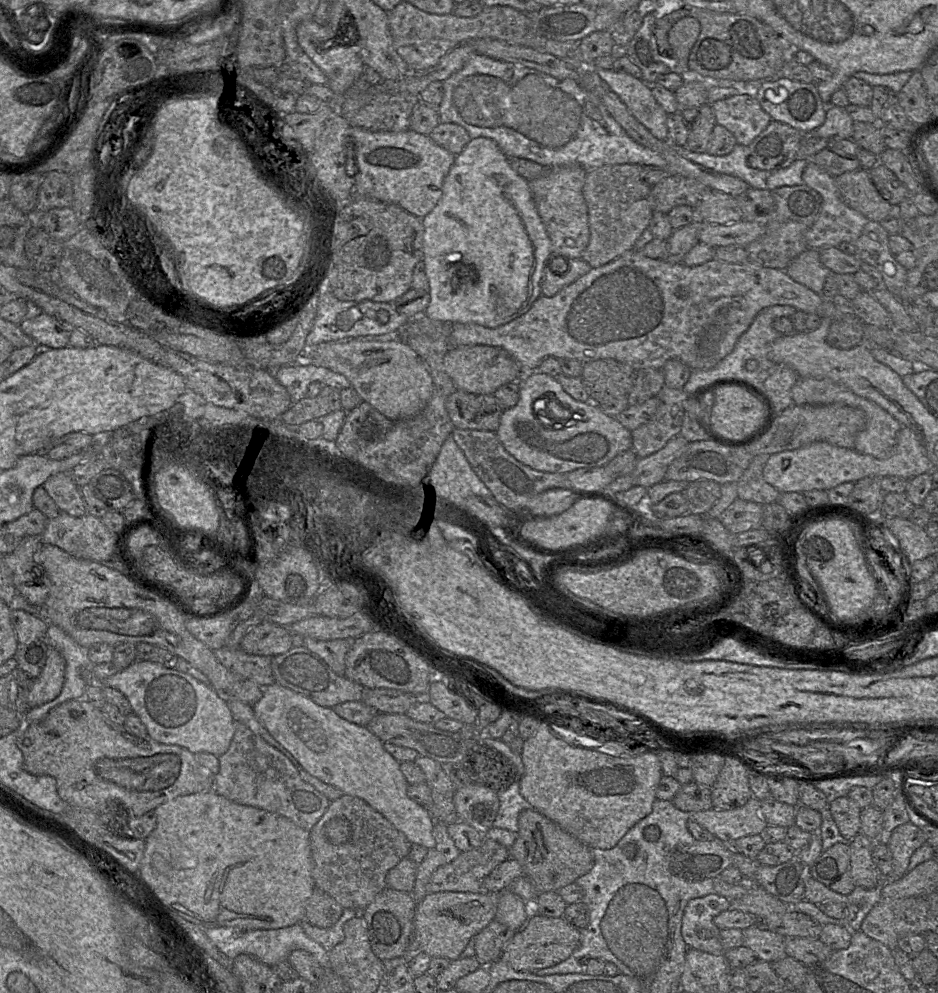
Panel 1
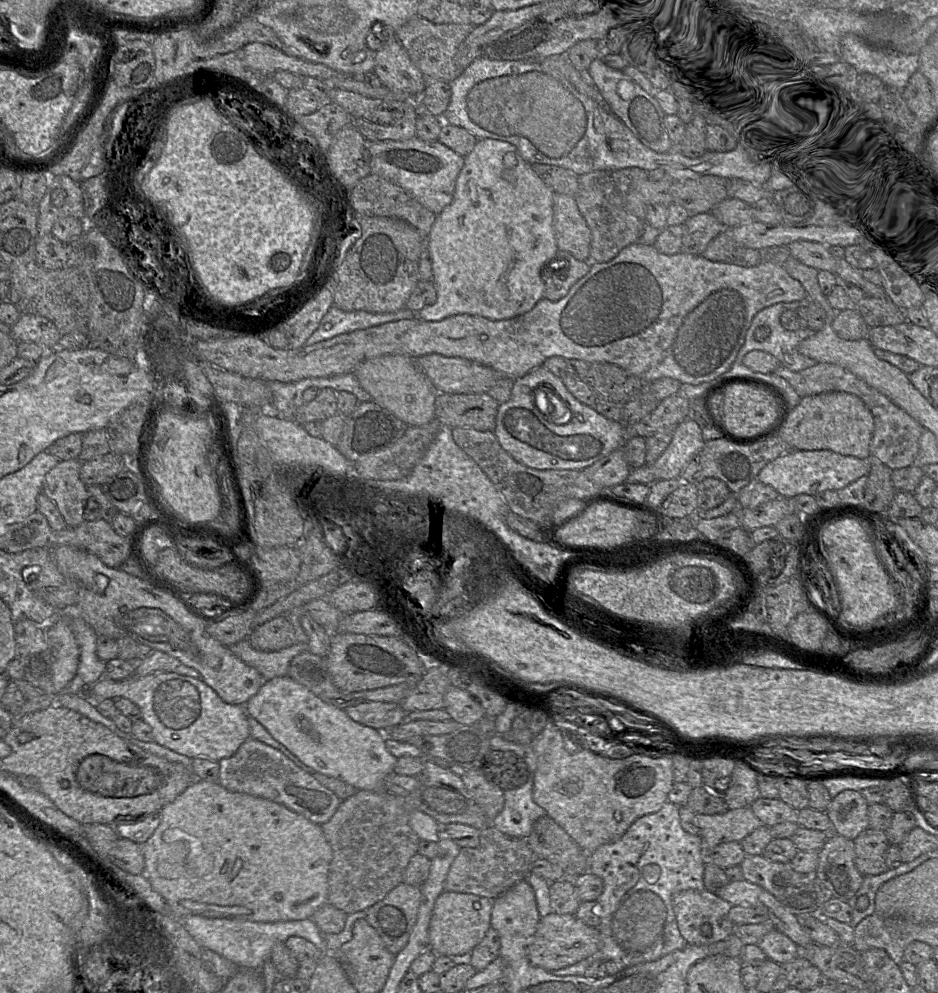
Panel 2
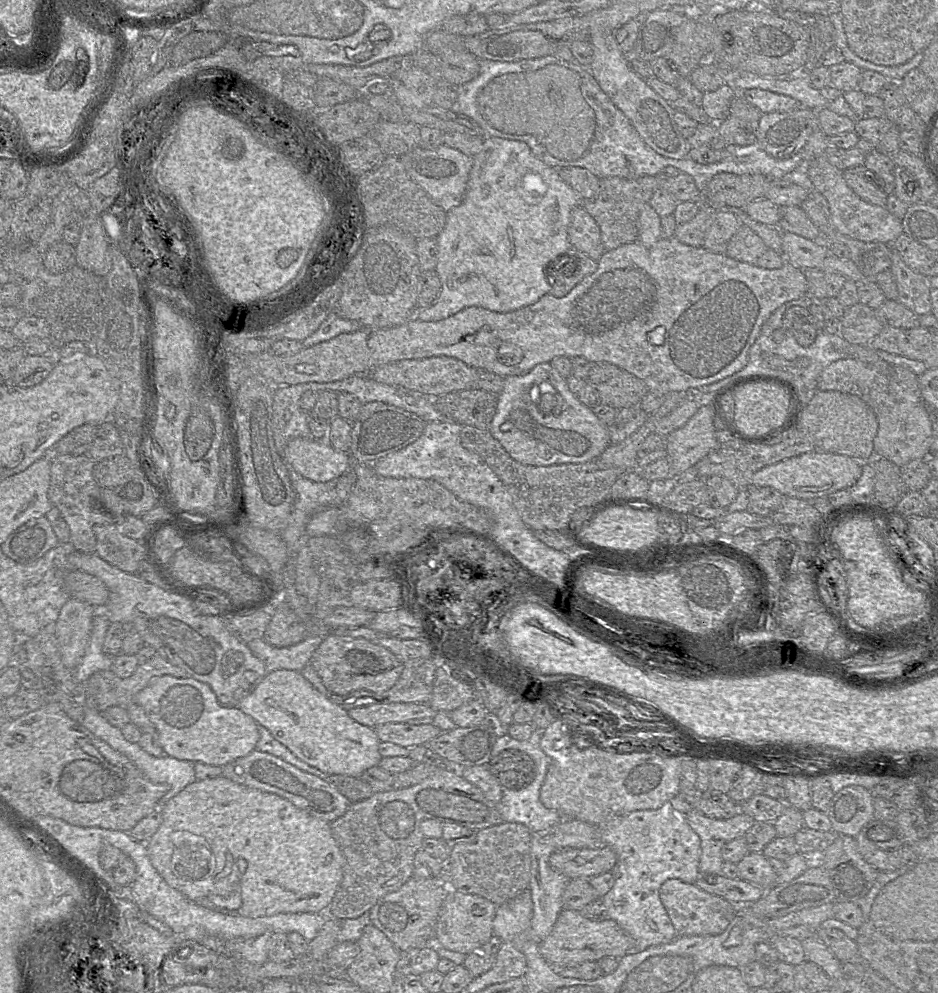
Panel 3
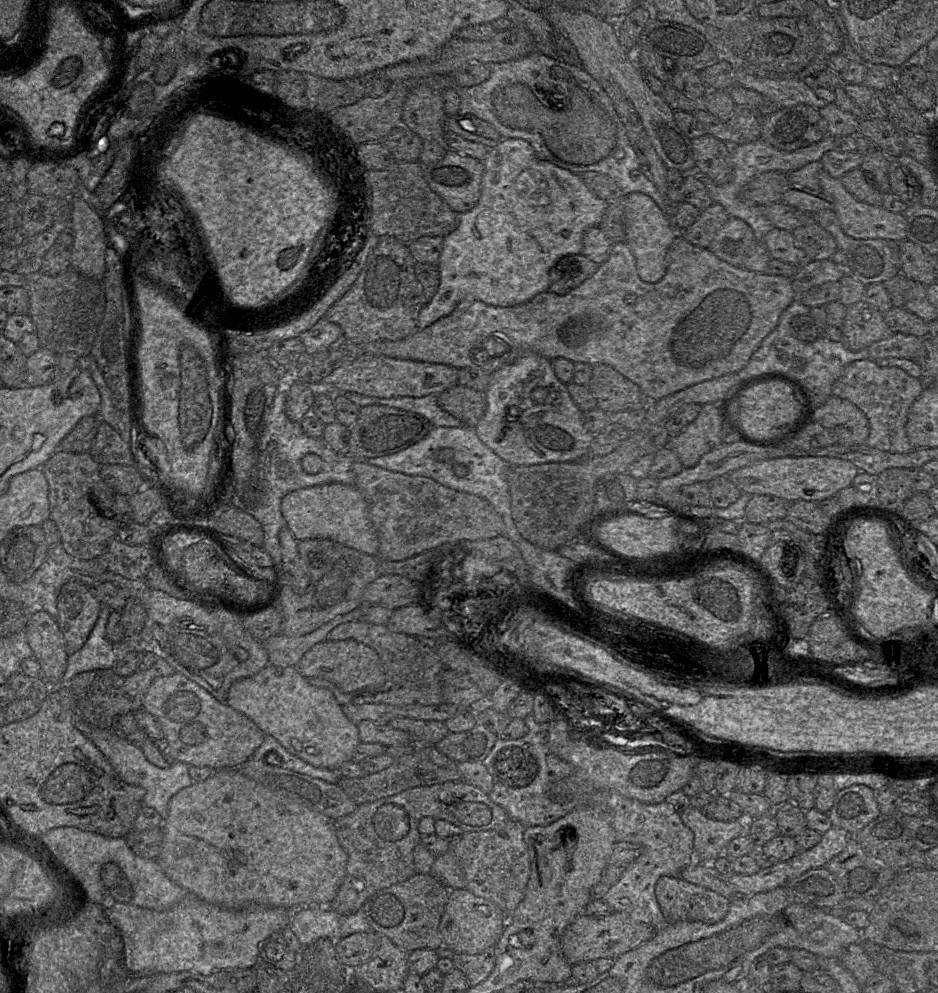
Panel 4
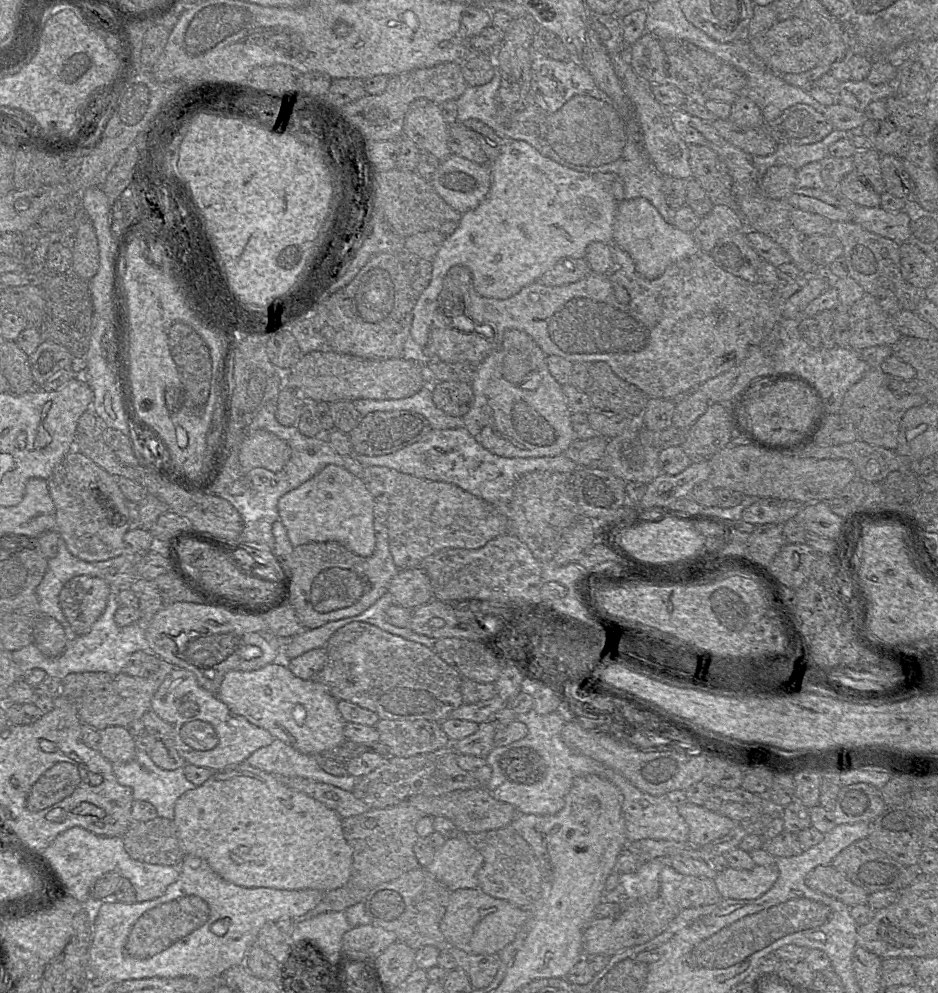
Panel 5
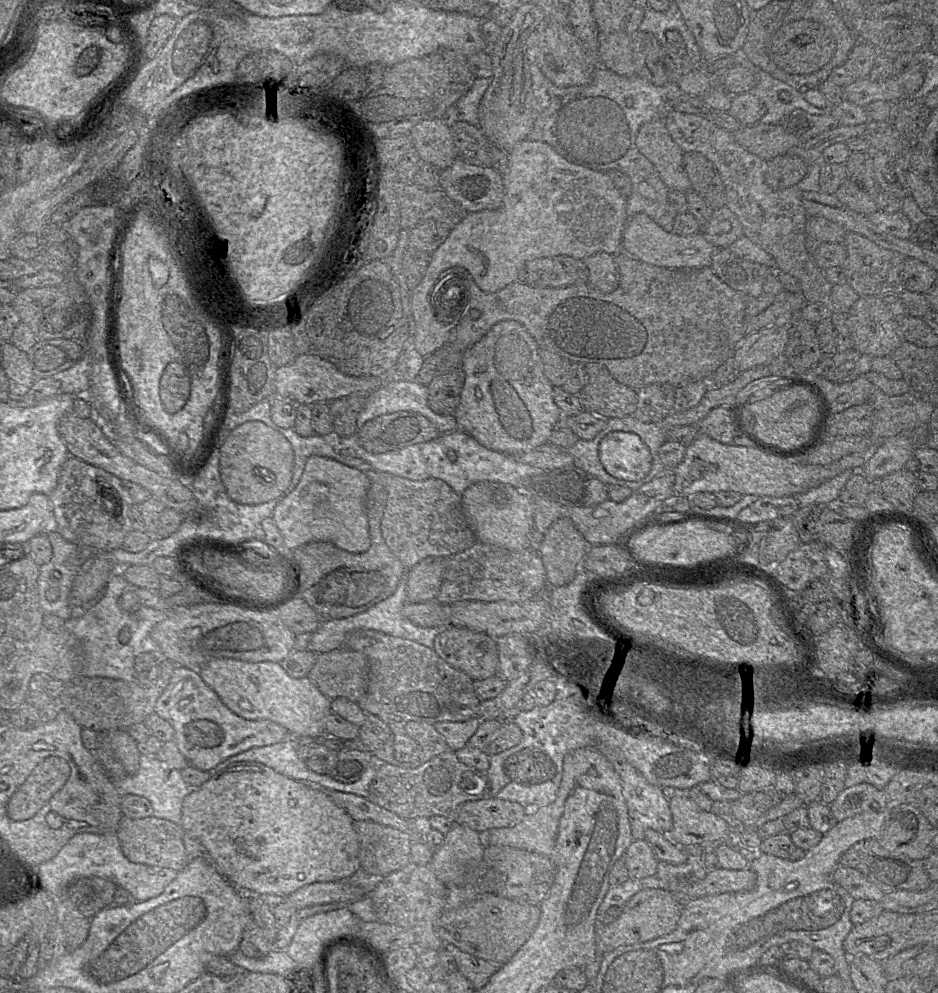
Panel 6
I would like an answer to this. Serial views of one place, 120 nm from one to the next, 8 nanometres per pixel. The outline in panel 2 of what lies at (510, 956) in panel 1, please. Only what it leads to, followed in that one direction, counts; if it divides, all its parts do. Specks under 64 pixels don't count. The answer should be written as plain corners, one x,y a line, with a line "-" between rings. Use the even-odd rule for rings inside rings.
550,913
540,918
527,947
527,955
532,965
553,971
578,963
595,954
599,947
600,934
597,928
584,924
572,914

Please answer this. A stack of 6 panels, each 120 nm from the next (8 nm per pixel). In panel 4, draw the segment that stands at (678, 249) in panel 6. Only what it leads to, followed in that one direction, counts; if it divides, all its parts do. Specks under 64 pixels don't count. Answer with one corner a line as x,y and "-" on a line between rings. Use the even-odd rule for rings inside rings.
633,192
624,197
625,243
635,258
637,274
643,282
656,283
666,273
667,251
680,236
667,216
647,195

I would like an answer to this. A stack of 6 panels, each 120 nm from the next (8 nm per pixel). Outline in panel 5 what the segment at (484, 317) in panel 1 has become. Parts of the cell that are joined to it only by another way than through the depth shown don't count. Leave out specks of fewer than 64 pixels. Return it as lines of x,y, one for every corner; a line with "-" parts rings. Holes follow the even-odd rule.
505,140
498,156
488,165
490,189
486,198
475,209
463,213
458,227
446,236
432,259
430,283
416,298
410,337
422,348
428,343
434,318
444,310
444,307
440,307
441,290
443,279
451,267
467,267
472,275
474,289
480,296
504,300
538,281
561,258
584,258
590,243
613,242
613,224
618,202
592,175
557,163
522,140

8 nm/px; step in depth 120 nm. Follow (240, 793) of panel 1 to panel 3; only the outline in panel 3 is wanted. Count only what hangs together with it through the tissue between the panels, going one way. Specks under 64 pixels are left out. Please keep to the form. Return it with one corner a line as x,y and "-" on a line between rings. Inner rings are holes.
257,749
224,765
222,767
222,775
249,788
281,796
296,807
328,823
343,816
352,804
348,798
326,780
300,770
277,756

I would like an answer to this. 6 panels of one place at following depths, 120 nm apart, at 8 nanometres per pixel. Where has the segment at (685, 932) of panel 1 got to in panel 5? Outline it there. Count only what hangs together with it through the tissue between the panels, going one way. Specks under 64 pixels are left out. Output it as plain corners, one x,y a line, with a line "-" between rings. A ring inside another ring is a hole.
670,865
659,874
659,896
674,917
684,909
715,904
722,899
713,879
684,875

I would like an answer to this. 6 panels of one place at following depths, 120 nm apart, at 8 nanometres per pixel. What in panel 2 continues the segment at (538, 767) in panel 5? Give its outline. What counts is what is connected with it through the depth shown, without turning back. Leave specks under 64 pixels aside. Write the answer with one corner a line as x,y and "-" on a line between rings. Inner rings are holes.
489,751
480,761
482,776
502,790
511,790
524,785
529,777
525,761
511,751

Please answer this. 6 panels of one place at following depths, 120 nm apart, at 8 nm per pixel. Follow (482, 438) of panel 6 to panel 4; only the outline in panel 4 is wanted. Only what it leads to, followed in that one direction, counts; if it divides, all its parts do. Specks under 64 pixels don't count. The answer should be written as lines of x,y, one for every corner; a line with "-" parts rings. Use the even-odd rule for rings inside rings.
524,351
513,363
491,374
484,391
487,407
474,427
479,439
510,466
572,462
589,453
595,435
583,427
582,411
572,400
566,384
556,377
551,360

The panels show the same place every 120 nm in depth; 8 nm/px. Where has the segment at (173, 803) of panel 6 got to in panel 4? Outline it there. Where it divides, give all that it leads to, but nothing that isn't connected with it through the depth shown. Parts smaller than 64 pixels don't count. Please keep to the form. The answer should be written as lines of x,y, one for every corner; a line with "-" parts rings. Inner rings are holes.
94,728
90,740
100,749
122,781
145,789
143,805
154,808
163,820
168,816
168,803
171,797
179,790
195,783
189,776
189,765
175,761
169,768
157,767
147,760
141,748
131,744
125,736
114,729

